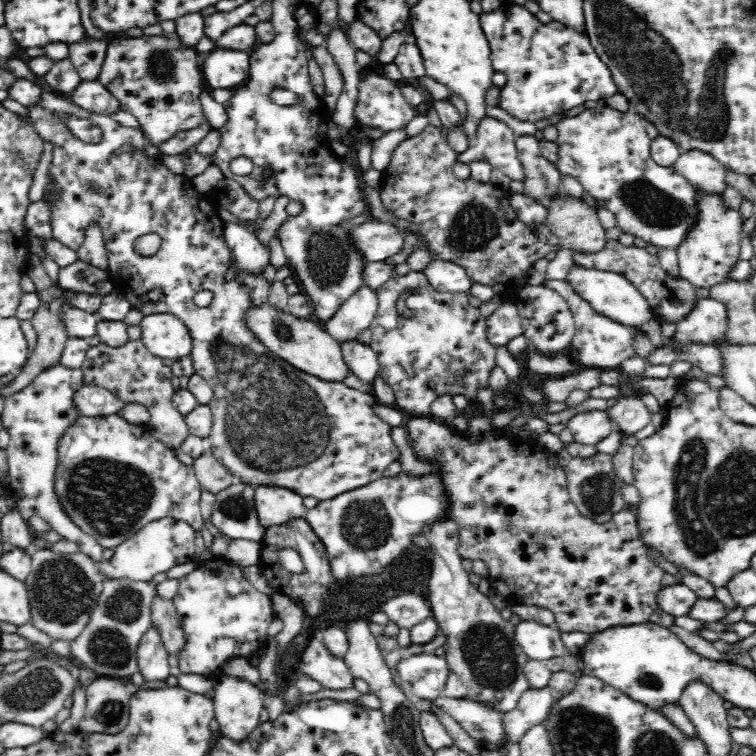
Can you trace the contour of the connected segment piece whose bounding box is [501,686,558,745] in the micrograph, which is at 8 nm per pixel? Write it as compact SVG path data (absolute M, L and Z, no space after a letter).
M551 686L525 690L514 710L501 716L505 730L506 744L519 744L525 732L537 724L542 724L549 715L551 706L558 700L558 695Z

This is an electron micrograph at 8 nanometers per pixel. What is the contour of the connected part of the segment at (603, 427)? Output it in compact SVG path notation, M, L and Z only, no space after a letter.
M590 410L577 413L567 423L573 440L581 445L595 445L616 428L607 411Z

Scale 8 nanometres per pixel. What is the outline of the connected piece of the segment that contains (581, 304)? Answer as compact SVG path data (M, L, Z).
M568 280L562 281L546 281L542 286L550 288L558 293L569 304L575 320L575 335L571 340L570 352L573 357L579 361L584 368L596 367L599 369L617 369L621 371L622 361L635 355L633 338L635 337L635 329L626 326L621 322L616 322L603 314L597 313L584 299L578 297L572 283Z

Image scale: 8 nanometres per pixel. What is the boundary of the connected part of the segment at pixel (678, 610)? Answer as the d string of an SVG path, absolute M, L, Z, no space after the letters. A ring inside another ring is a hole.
M678 582L660 589L657 603L663 612L675 618L680 618L682 616L688 616L692 605L698 599L700 598L696 596L695 592L692 592L685 584Z

